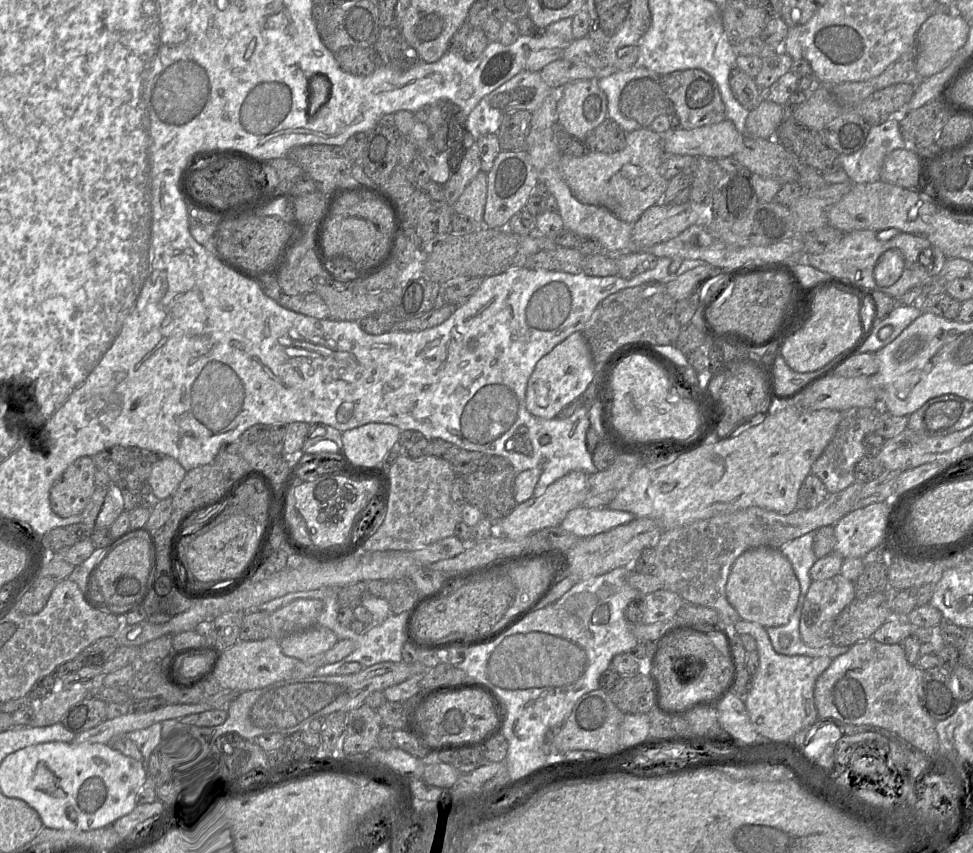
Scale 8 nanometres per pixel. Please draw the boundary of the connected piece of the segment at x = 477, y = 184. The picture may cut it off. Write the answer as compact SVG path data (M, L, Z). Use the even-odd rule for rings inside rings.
M480 170L453 205L453 211L482 226L486 197L487 173Z

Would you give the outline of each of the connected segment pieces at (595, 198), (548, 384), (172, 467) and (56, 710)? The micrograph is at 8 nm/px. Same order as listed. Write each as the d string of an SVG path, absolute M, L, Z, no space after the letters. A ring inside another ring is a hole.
M648 127L627 133L623 150L613 153L589 152L582 157L562 154L561 175L572 194L583 204L604 207L623 222L634 224L649 207L660 203L668 186L668 180L661 176L659 167L664 154L664 135Z
M581 331L568 336L544 355L535 365L527 382L525 405L534 416L553 419L560 411L587 389L594 376L601 374L601 364L595 367L590 348Z
M163 456L159 461L152 463L147 479L151 486L152 499L171 498L185 474L186 470L171 456Z
M98 675L91 680L75 683L68 689L56 689L46 695L41 701L32 701L33 719L27 728L45 727L60 722L66 711L87 696L96 696L103 686L104 675Z

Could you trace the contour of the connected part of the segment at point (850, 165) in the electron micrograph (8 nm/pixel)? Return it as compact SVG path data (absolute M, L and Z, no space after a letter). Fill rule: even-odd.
M899 116L889 118L879 125L871 125L864 145L852 154L839 154L839 161L853 184L877 182L881 179L884 158L895 149L906 149L906 142L899 129Z

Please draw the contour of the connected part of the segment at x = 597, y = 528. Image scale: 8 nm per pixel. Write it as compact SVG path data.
M579 506L568 512L560 527L578 537L589 537L627 524L635 518L630 512L613 510L609 507Z

